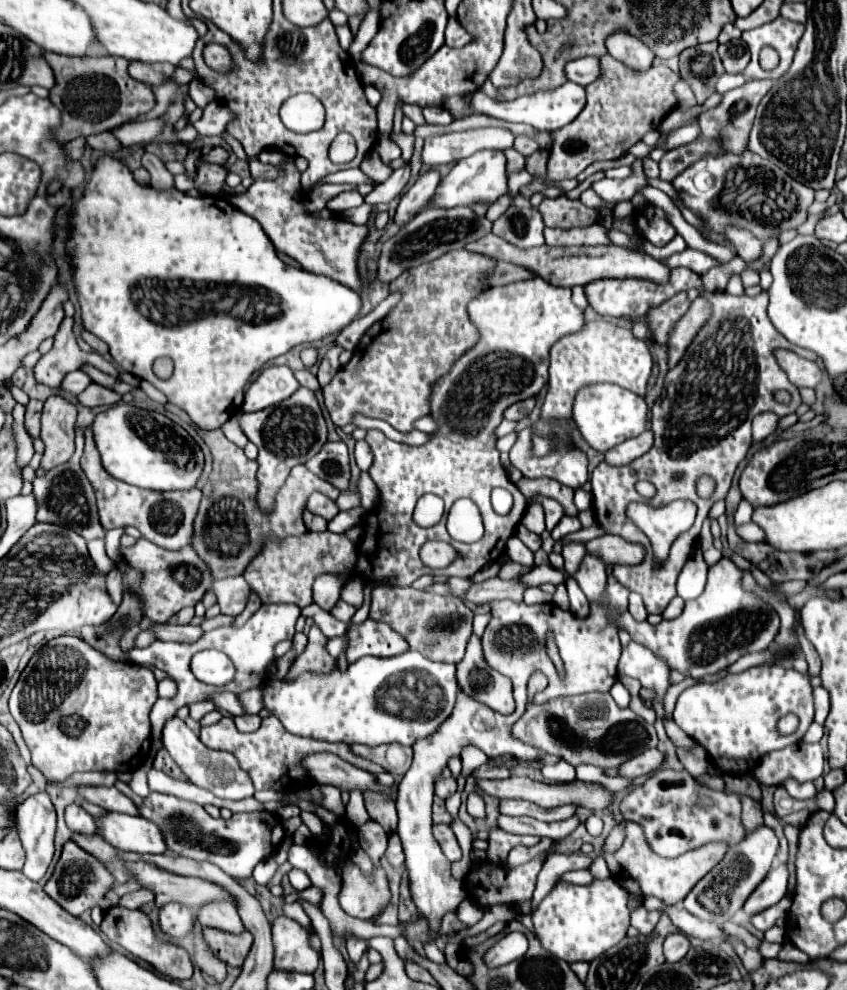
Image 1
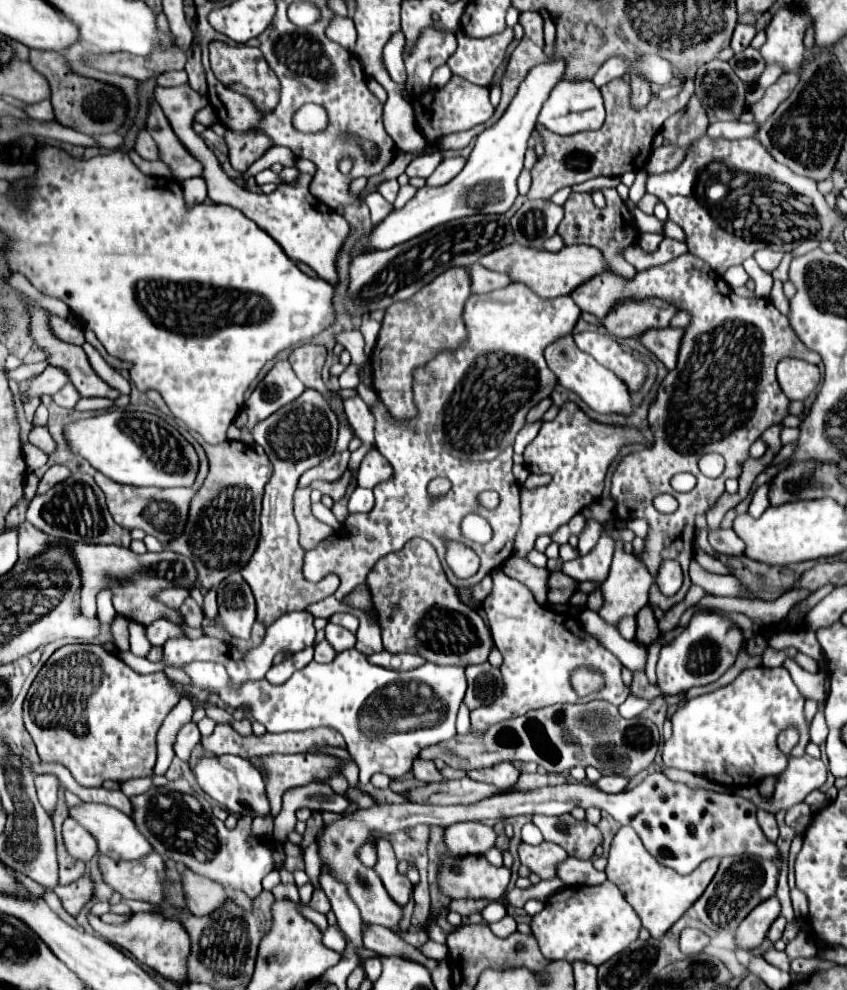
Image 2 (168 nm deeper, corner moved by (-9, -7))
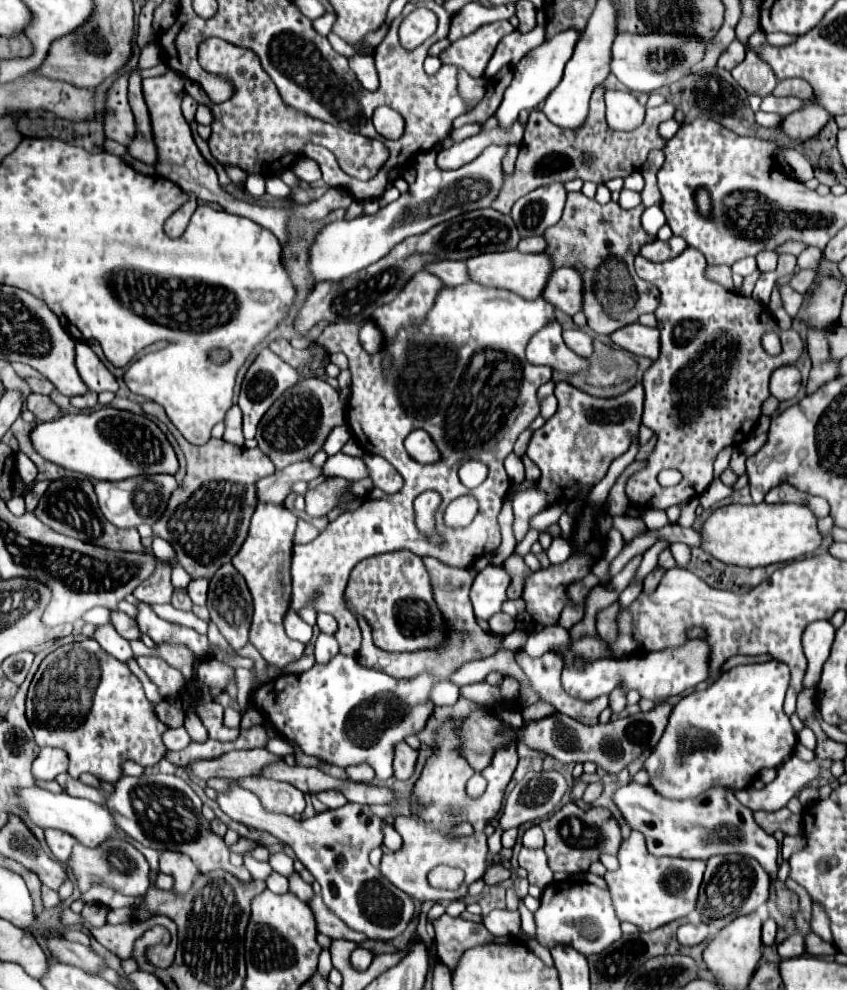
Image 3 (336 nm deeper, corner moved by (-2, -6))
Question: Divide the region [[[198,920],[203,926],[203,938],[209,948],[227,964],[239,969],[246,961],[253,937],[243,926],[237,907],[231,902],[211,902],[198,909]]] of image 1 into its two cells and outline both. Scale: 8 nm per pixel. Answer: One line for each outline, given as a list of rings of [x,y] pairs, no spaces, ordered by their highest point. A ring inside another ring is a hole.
[[[211,902],[198,909],[199,923],[205,928],[213,928],[228,932],[228,934],[243,934],[247,932],[239,916],[237,907],[231,902]]]
[[[203,927],[203,938],[207,946],[230,969],[232,966],[236,966],[236,969],[243,966],[253,943],[253,937],[248,931],[235,936],[235,934],[228,934],[221,930]]]

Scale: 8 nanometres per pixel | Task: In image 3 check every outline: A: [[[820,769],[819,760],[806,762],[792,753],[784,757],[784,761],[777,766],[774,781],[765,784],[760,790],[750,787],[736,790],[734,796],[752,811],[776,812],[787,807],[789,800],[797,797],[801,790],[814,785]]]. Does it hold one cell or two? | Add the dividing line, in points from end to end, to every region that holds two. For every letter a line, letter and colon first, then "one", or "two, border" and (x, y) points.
A: one

